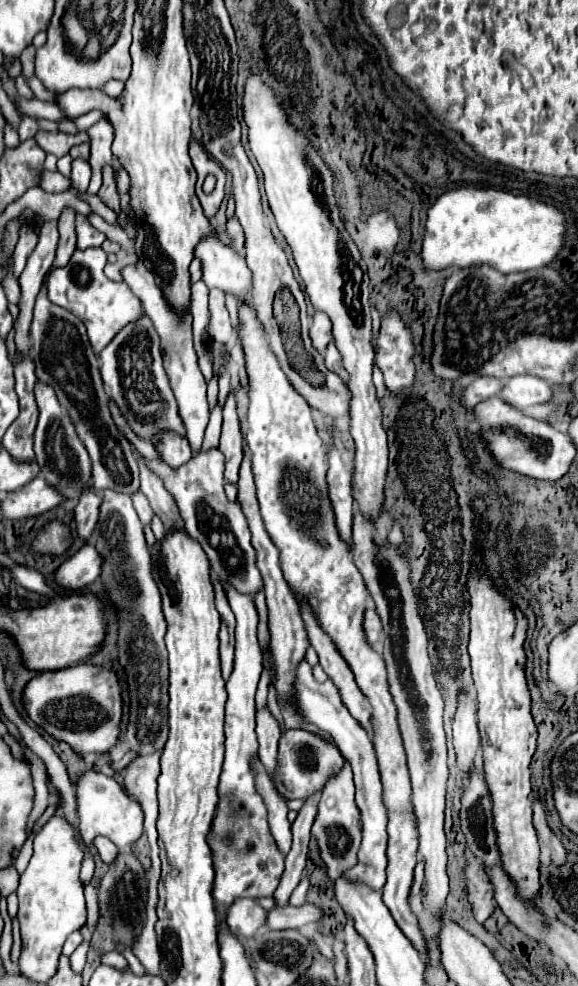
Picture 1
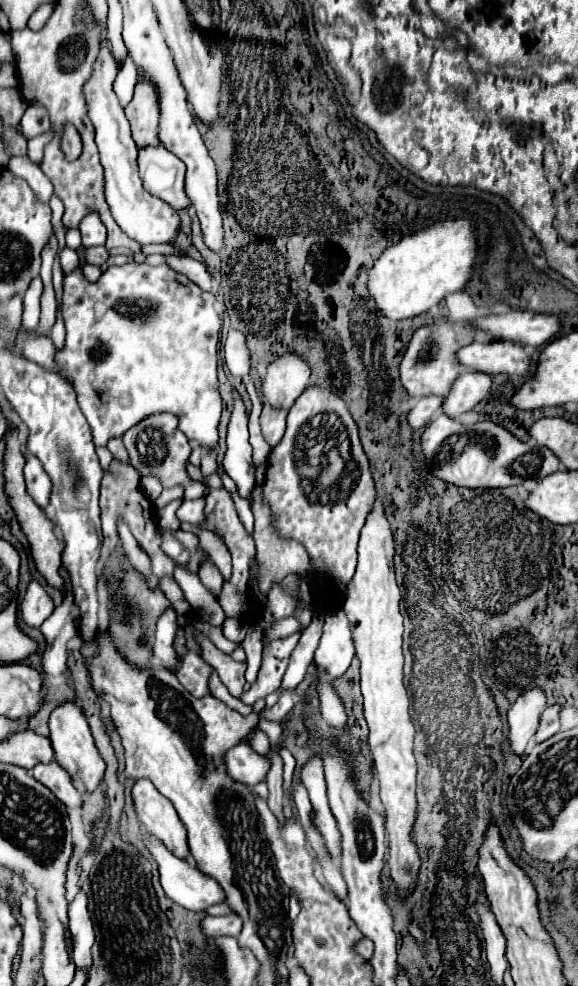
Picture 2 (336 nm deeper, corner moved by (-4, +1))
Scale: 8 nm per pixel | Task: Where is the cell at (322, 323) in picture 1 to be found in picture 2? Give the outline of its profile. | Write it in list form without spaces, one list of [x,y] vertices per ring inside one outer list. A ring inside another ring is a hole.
[[[284,354],[284,358],[268,366],[262,380],[262,402],[276,410],[286,410],[306,390],[308,380],[310,368],[306,368],[304,360],[294,358],[294,354]]]

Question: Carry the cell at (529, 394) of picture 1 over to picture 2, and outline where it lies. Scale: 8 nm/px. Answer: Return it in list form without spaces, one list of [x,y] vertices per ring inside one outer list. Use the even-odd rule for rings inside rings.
[[[462,372],[454,380],[450,392],[444,396],[440,410],[446,416],[456,418],[456,416],[468,412],[474,404],[480,404],[482,400],[486,400],[490,396],[490,386],[492,386],[490,374]]]

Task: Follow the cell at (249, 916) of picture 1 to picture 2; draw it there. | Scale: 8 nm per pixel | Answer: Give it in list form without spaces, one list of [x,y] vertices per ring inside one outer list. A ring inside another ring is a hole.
[[[148,834],[142,836],[142,842],[144,846],[148,848],[148,852],[152,854],[152,858],[156,860],[158,864],[158,874],[160,874],[160,886],[164,890],[164,894],[180,904],[182,908],[188,908],[188,910],[206,910],[208,906],[212,904],[218,904],[218,902],[224,902],[224,894],[222,894],[222,888],[212,880],[212,878],[206,878],[198,868],[194,868],[192,864],[176,858],[170,850],[166,850],[166,846],[160,842],[160,840],[154,840],[150,838]]]

